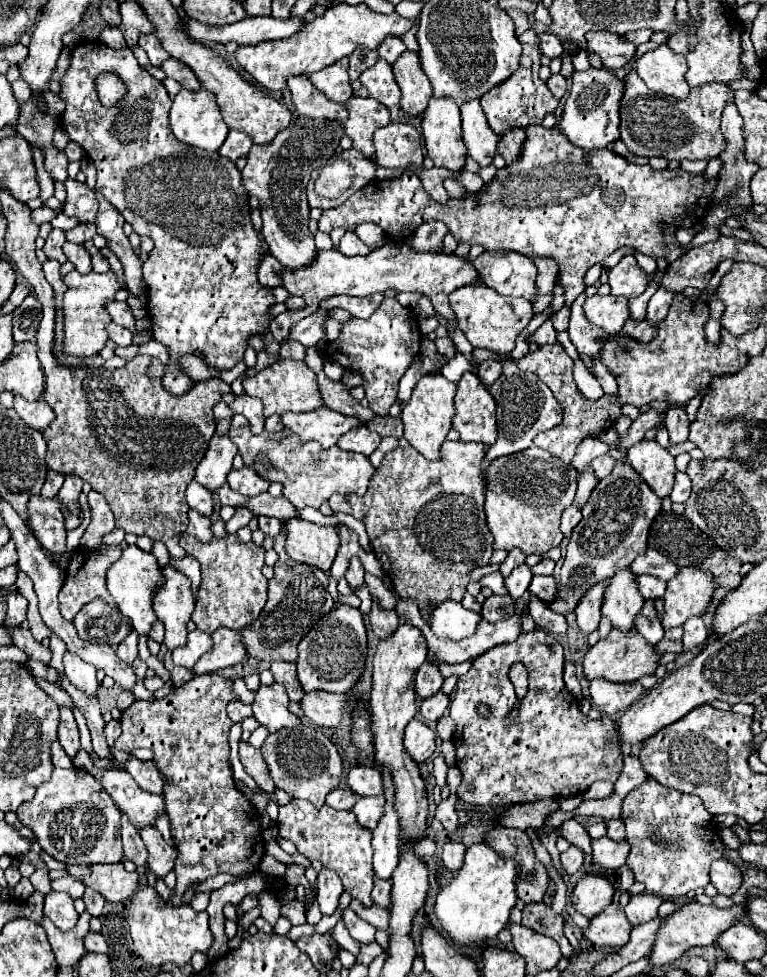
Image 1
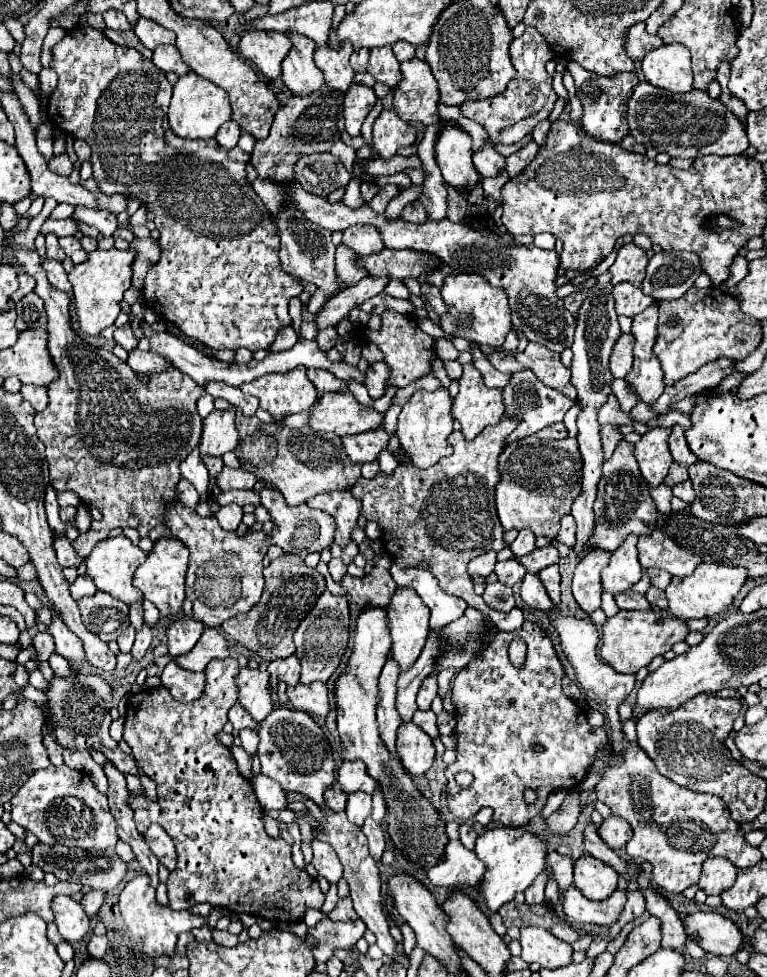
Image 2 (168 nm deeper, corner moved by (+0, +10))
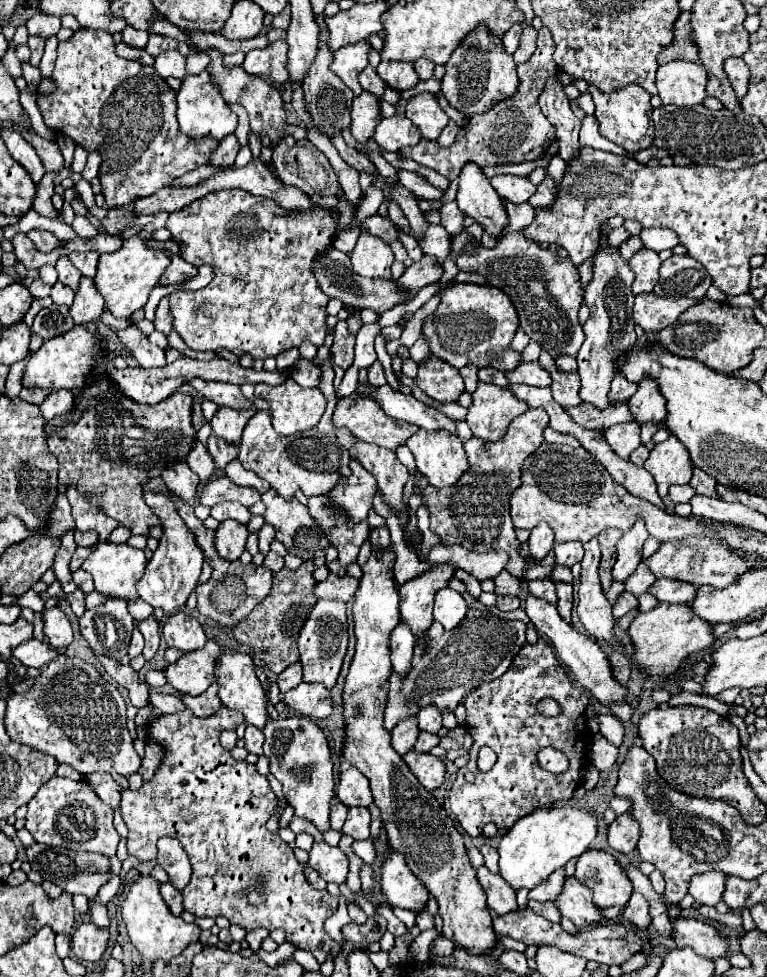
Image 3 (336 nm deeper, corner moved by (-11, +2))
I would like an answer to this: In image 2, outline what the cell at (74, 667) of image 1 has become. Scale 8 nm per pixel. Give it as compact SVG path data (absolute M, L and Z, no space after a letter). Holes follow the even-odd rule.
M53 620L53 624L47 628L47 632L53 636L55 640L55 650L67 658L71 664L79 666L83 664L87 658L85 658L85 650L83 650L83 644L81 640L65 626L63 620Z

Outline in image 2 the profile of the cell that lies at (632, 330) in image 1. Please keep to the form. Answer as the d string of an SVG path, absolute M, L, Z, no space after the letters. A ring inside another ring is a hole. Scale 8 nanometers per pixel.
M621 332L621 336L617 338L613 352L611 352L611 374L615 378L625 378L625 374L631 370L633 366L633 344L635 344L635 336L629 332Z

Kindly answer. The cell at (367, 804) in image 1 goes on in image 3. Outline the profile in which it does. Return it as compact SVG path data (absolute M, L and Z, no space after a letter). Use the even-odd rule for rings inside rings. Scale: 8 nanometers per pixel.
M350 808L342 834L352 836L354 840L370 838L370 812L368 808Z

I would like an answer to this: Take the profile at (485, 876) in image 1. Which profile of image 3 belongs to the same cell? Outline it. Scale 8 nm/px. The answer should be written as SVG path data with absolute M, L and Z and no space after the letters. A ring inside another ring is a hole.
M552 806L538 808L522 816L502 838L498 846L500 876L512 888L538 886L556 868L562 868L570 858L578 858L588 850L598 830L598 816L594 810L578 806Z

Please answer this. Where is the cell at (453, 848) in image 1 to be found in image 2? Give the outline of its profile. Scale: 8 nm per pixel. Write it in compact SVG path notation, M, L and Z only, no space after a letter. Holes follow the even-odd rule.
M449 840L443 852L443 858L435 866L445 868L429 868L429 880L435 886L477 886L481 882L481 874L485 872L483 862L467 850L459 840Z

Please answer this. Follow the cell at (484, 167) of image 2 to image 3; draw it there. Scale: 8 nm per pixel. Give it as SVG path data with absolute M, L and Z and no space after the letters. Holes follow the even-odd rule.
M500 174L492 178L494 190L500 194L500 198L512 202L512 204L522 204L528 202L528 198L536 192L536 186L524 178L524 176L510 176L510 174Z

